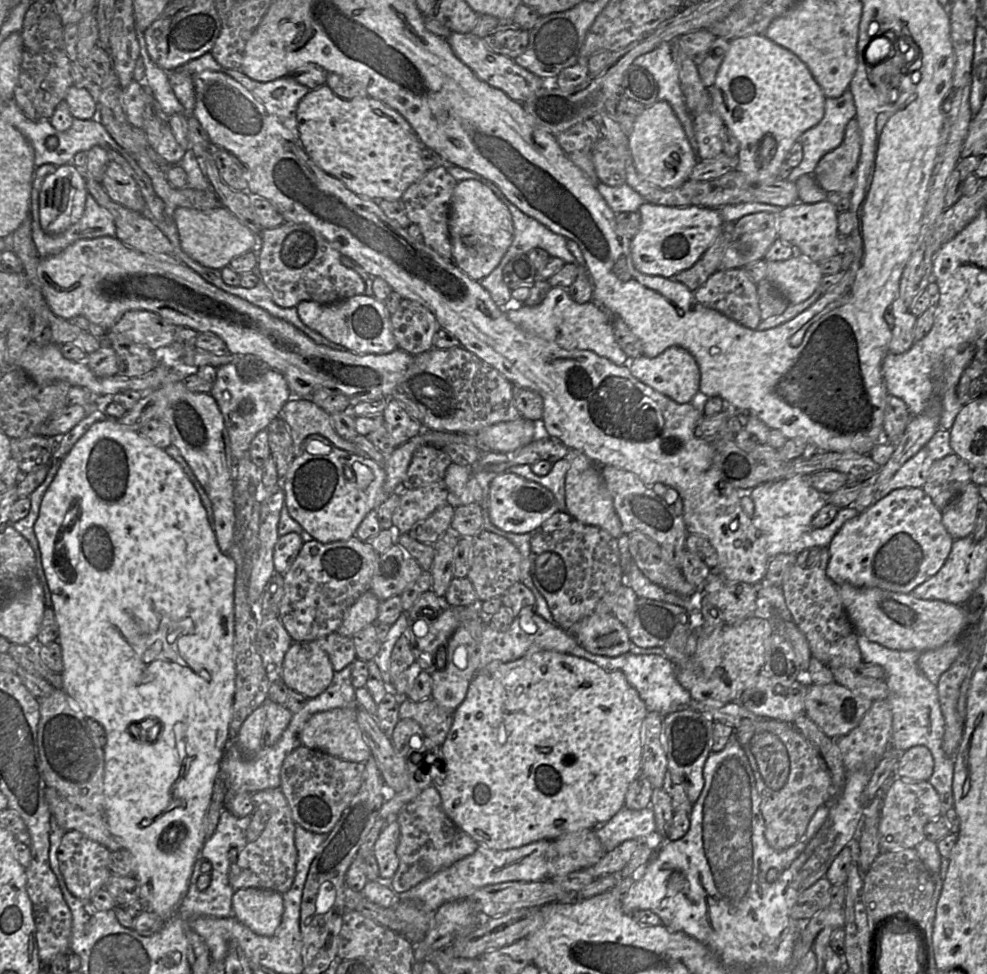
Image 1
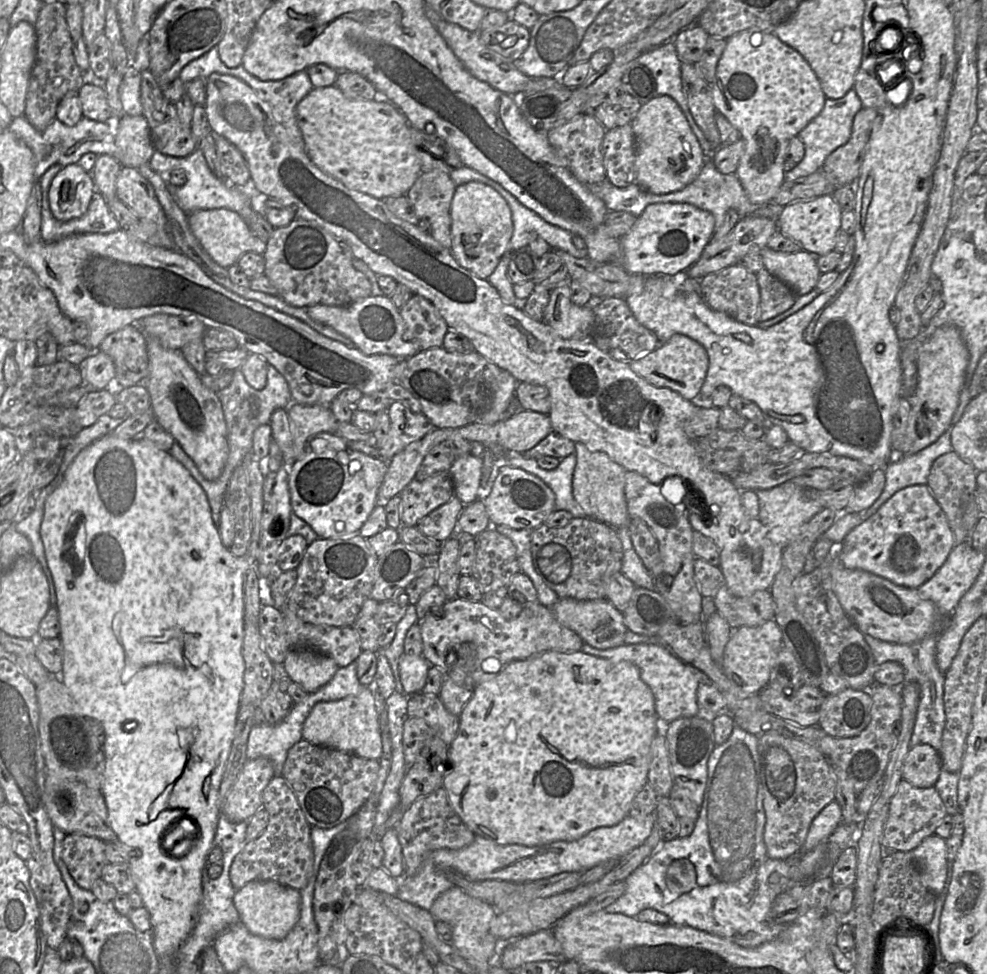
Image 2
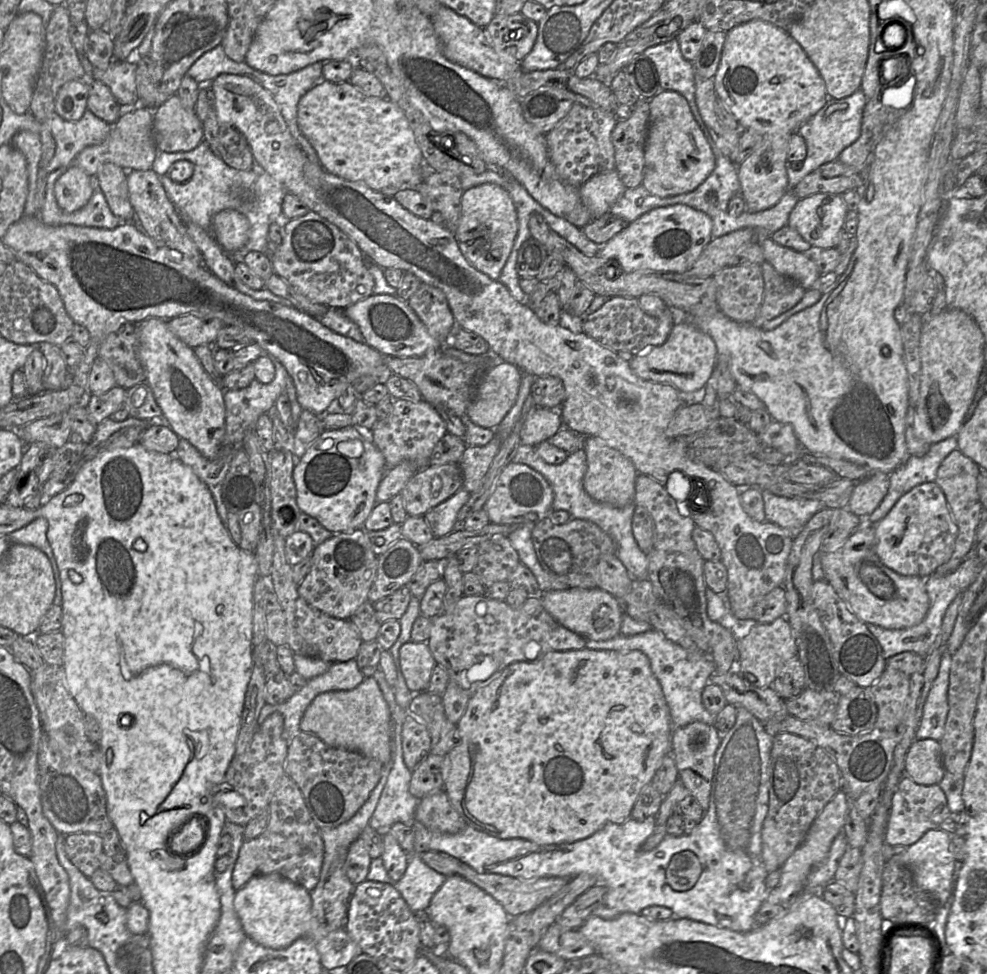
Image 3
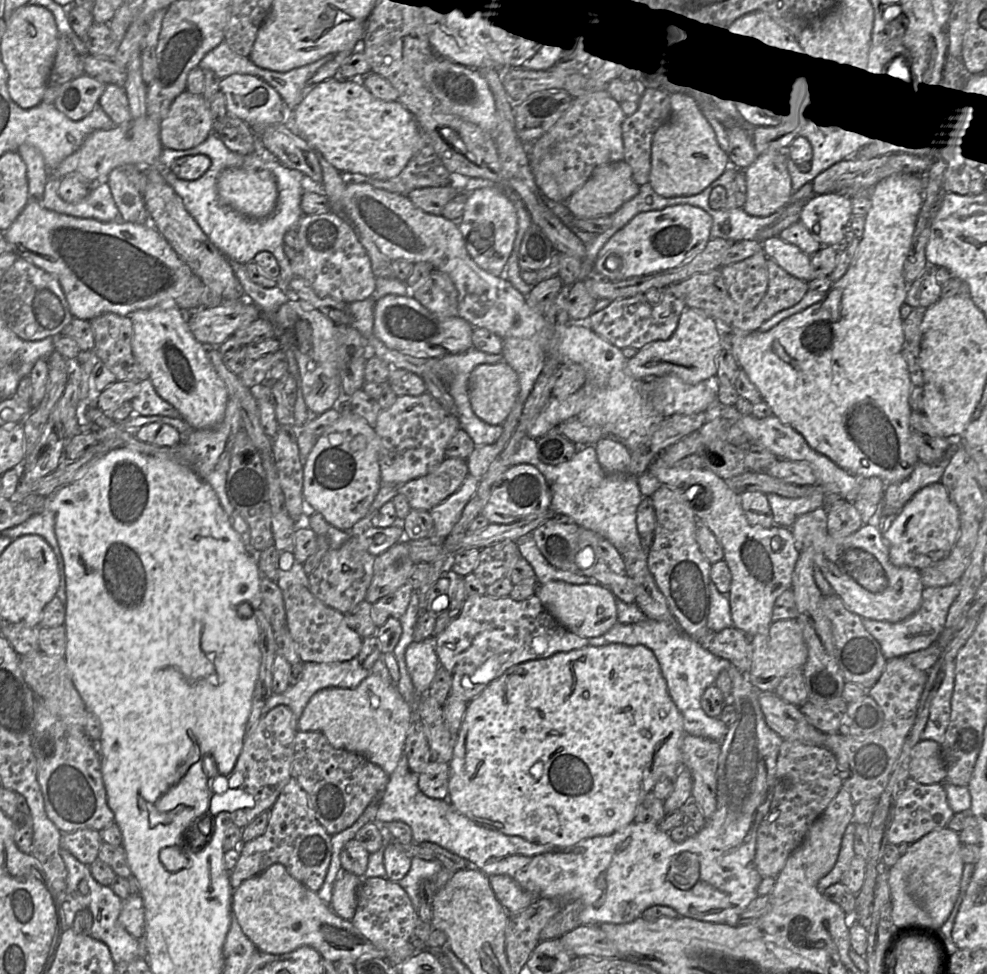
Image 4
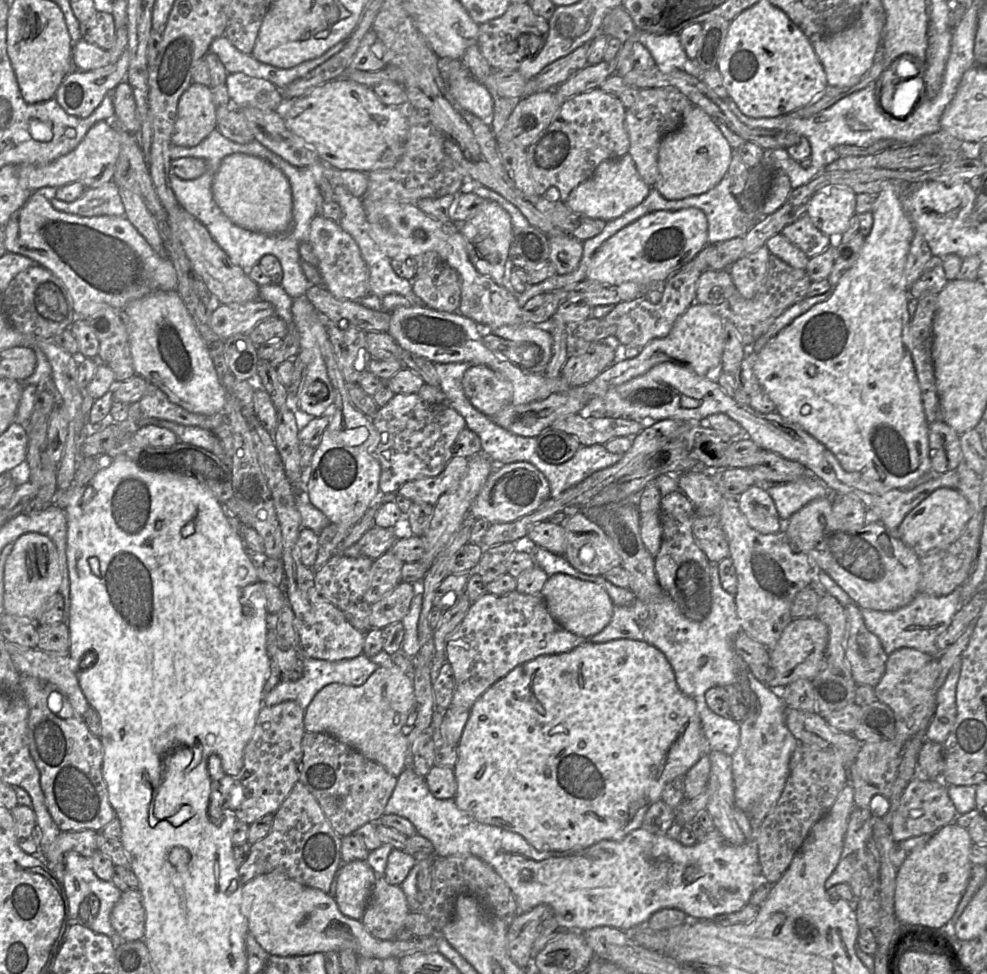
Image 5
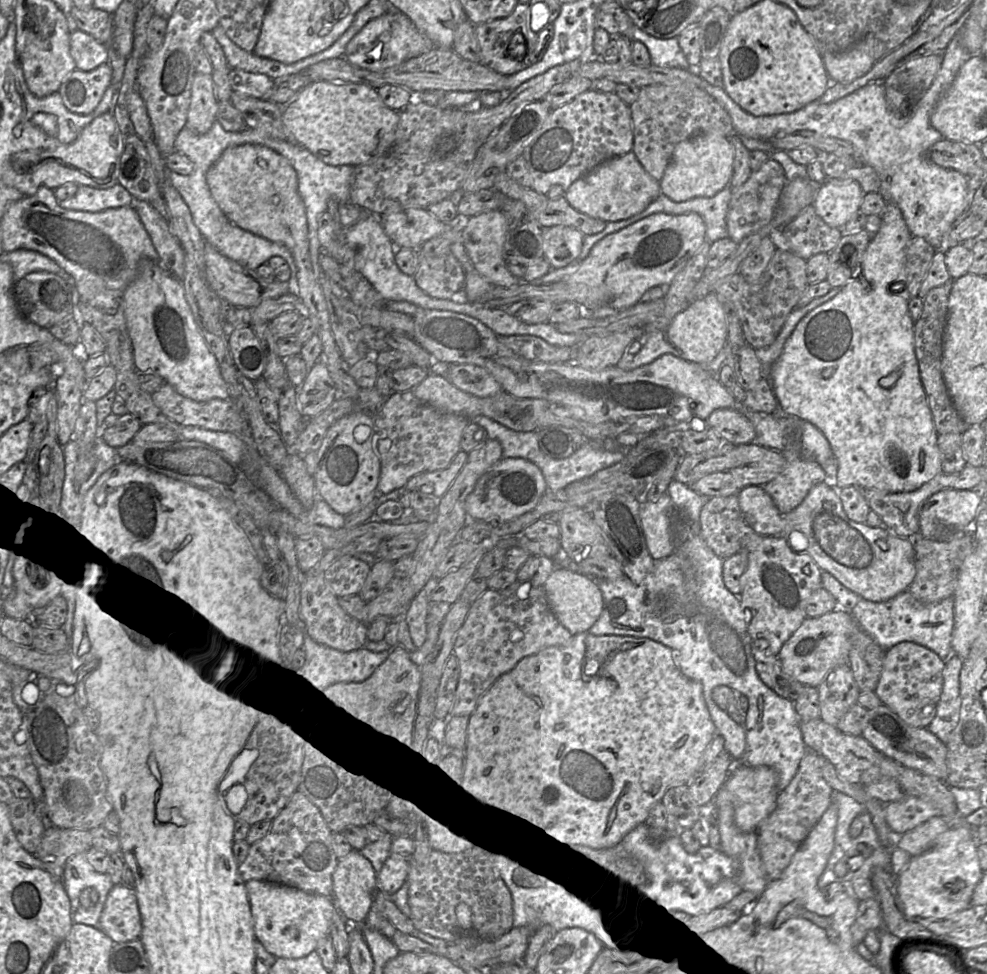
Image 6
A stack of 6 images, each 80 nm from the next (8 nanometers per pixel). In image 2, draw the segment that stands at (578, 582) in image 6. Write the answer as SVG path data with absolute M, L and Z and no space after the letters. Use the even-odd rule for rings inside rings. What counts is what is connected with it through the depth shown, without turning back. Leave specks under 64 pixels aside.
M559 598L551 611L561 625L574 631L585 644L600 650L625 644L624 637L627 628L624 616L607 599L582 601L573 598Z

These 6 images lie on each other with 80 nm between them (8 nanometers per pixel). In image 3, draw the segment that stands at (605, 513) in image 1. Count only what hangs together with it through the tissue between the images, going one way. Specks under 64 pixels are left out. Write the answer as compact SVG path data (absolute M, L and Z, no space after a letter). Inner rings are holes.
M587 437L583 449L587 459L583 488L587 494L595 501L607 503L614 507L624 507L633 503L638 471L632 461L598 437Z

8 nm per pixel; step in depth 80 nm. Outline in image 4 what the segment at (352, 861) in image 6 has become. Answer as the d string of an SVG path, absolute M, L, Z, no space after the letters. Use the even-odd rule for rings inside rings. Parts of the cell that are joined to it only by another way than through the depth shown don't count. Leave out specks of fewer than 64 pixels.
M342 871L337 878L331 900L332 910L342 919L352 920L357 907L357 890L362 877Z

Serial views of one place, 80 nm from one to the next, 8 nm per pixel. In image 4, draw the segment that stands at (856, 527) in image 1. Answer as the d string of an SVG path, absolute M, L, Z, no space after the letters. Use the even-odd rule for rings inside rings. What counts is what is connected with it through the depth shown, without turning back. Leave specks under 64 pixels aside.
M940 482L929 484L888 519L883 537L889 546L890 562L897 567L922 570L944 559L955 545L960 532L959 510Z

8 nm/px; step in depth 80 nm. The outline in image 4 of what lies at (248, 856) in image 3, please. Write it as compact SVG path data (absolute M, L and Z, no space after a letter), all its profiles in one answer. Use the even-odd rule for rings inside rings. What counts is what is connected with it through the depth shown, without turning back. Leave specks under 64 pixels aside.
M291 778L269 811L265 832L243 843L240 858L230 873L232 888L237 889L247 879L277 863L283 865L294 879L317 892L324 883L331 862L331 835L318 822L307 793Z

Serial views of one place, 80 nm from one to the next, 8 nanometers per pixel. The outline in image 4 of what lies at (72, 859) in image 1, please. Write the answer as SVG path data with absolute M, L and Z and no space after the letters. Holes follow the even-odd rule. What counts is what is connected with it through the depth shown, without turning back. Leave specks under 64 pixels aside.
M78 829L62 833L60 847L68 850L81 863L90 866L98 857L102 843L99 831Z

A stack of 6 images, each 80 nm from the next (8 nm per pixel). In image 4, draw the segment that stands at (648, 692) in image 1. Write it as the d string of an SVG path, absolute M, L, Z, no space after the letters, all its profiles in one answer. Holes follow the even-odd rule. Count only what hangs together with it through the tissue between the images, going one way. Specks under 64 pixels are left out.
M648 618L633 624L617 622L605 634L588 639L589 646L600 647L609 644L643 645L653 652L666 681L669 695L681 714L683 729L686 734L711 739L720 743L724 740L729 728L719 717L711 717L706 714L701 706L703 693L709 686L715 684L719 673L723 670L728 671L732 681L731 703L733 703L735 708L748 707L753 719L759 719L760 715L761 725L764 725L768 731L772 730L767 725L759 704L758 698L762 691L752 684L748 673L742 673L728 660L704 649L696 640L682 632L678 626Z

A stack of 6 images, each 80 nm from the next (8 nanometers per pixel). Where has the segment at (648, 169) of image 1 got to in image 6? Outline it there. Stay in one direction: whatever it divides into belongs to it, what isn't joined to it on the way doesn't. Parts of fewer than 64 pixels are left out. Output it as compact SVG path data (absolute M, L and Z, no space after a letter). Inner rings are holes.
M700 133L676 144L660 182L661 193L675 202L695 197L713 197L730 186L733 173L734 147L718 133Z

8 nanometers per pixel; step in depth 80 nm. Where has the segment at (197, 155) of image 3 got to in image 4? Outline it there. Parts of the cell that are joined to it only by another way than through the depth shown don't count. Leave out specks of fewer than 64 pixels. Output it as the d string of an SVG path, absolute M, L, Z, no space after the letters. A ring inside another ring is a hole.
M211 133L201 144L188 150L162 149L156 167L163 171L163 178L175 194L181 198L187 212L229 261L245 265L252 262L257 253L270 252L277 260L280 268L280 275L277 279L278 287L283 291L288 291L289 284L295 276L291 269L290 260L284 252L284 237L304 215L301 210L301 198L305 192L303 188L304 175L301 172L288 169L282 165L260 143L255 151L248 155L232 152L216 133ZM193 155L205 155L211 161L210 167L200 178L191 181L182 180L169 170L176 159ZM228 168L264 170L272 174L277 185L278 197L271 214L261 219L250 218L236 212L220 200L217 192L217 180L219 175Z

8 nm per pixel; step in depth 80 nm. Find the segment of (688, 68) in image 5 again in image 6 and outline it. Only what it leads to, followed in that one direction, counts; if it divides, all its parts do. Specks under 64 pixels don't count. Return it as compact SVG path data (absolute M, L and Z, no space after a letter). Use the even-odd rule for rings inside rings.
M633 25L630 39L639 41L647 47L654 66L695 70L689 65L676 37L659 39Z

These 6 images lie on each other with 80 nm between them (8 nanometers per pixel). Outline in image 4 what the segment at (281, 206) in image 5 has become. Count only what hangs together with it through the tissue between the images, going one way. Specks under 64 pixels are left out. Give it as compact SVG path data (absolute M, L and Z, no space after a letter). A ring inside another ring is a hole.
M225 169L218 177L220 200L236 212L254 219L267 217L275 208L278 192L269 171Z

